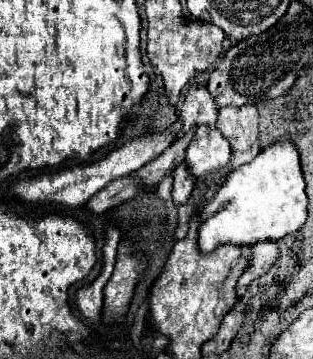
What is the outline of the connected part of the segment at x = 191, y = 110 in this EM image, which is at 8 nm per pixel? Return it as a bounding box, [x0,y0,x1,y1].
[178,86,218,138]

